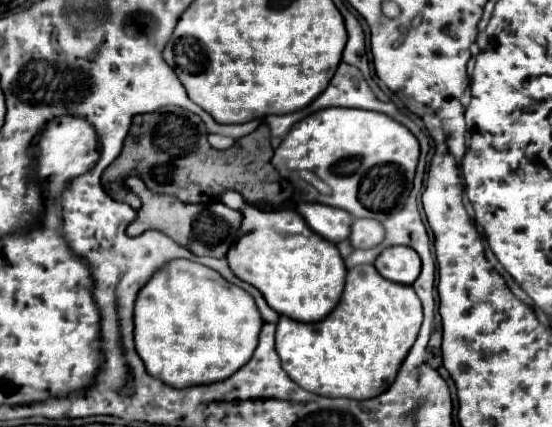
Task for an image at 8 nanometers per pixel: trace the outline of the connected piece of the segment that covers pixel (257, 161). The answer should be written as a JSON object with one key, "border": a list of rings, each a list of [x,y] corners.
{"border":[[[162,108],[132,118],[120,156],[102,174],[102,186],[114,200],[126,202],[135,211],[140,209],[141,201],[128,190],[124,182],[128,176],[140,176],[150,190],[176,196],[184,202],[212,202],[218,200],[224,188],[232,188],[250,204],[256,200],[280,204],[292,196],[288,196],[284,178],[274,170],[270,158],[270,128],[264,122],[254,134],[238,140],[228,150],[216,150],[208,144],[206,126],[196,114],[184,108],[180,108],[180,114],[174,108]]]}

